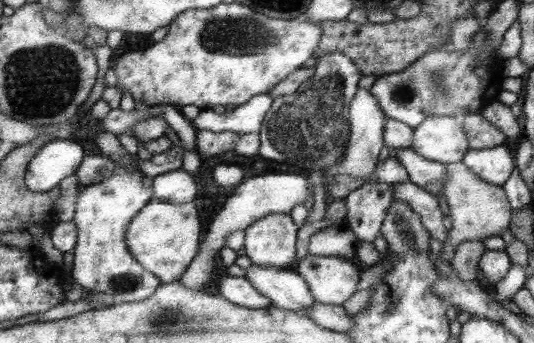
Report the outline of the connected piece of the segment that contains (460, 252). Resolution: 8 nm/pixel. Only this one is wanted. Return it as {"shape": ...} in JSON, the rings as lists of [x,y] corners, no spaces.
{"shape":[[[480,240],[459,244],[450,259],[450,267],[456,278],[462,279],[462,282],[474,282],[478,275],[480,257],[485,251],[483,241]]]}

